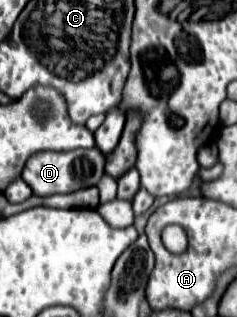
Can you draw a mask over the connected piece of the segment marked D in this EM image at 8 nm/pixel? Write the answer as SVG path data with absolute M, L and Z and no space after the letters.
M98 148L72 150L72 152L38 152L26 162L22 172L24 182L32 188L36 196L70 194L80 188L96 186L102 176L104 176L104 154Z

